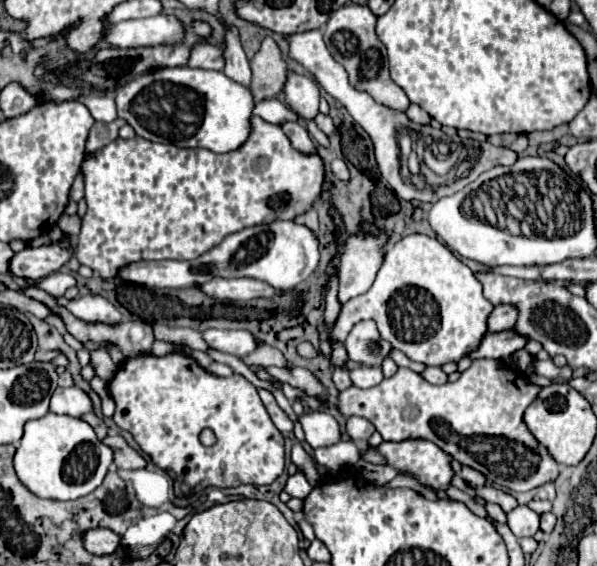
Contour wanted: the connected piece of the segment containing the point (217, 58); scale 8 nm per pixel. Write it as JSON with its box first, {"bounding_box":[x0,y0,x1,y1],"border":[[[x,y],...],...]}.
{"bounding_box":[188,43,224,71],"border":[[[202,43],[198,45],[198,49],[194,49],[194,53],[190,53],[188,65],[200,67],[200,69],[222,71],[224,69],[224,49],[210,45],[210,43]]]}

